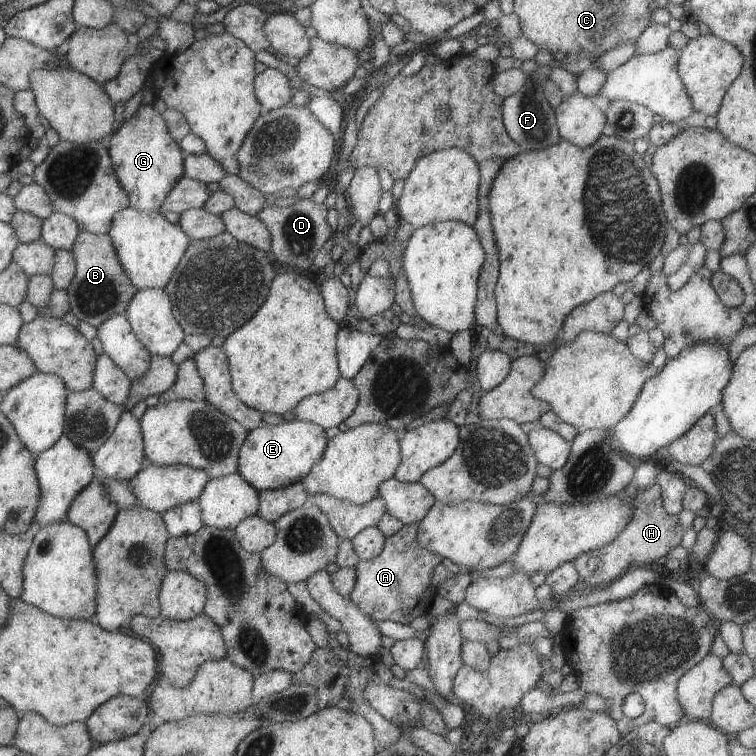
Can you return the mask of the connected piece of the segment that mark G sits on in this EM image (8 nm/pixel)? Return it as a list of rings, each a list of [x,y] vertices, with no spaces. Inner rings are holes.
[[[142,102],[132,117],[123,119],[109,138],[108,153],[113,165],[113,172],[117,182],[125,191],[128,198],[128,206],[141,212],[159,211],[159,207],[165,195],[173,188],[173,185],[183,174],[183,152],[178,144],[171,138],[167,130],[164,118],[157,113],[151,104]]]

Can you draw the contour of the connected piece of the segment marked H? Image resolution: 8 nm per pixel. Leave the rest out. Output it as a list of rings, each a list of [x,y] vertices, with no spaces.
[[[655,483],[645,490],[637,489],[632,504],[632,517],[623,530],[609,544],[577,555],[574,561],[578,578],[594,588],[607,586],[617,580],[629,565],[649,566],[654,560],[680,545],[684,528],[677,515],[667,514],[662,505],[660,486]]]

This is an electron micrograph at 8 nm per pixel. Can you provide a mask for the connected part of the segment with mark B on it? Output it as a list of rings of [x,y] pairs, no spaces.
[[[79,231],[70,248],[75,272],[66,288],[70,312],[79,322],[98,327],[114,314],[126,312],[128,302],[137,292],[129,282],[114,253],[109,235],[98,235],[89,231]]]

